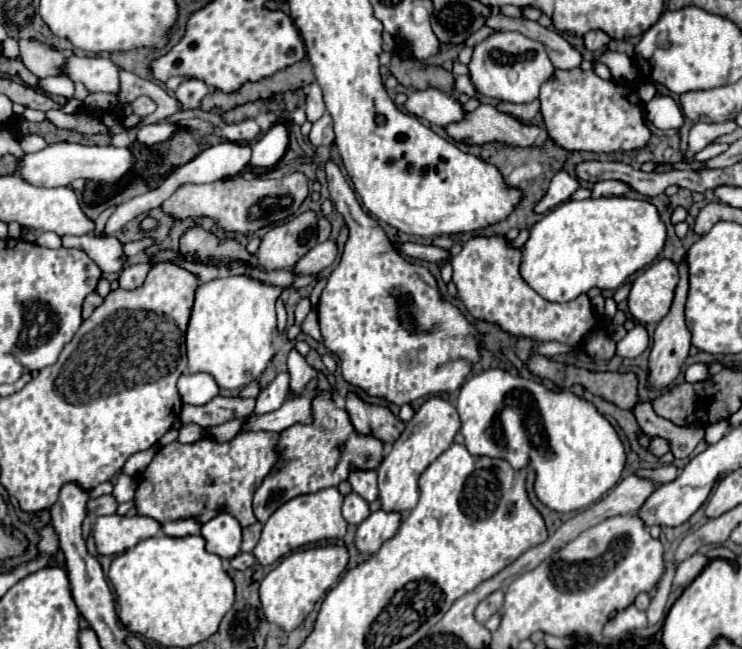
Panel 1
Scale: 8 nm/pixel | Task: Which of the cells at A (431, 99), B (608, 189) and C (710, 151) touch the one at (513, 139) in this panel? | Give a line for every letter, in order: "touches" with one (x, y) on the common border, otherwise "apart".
A: touches (456, 120)
B: apart
C: apart

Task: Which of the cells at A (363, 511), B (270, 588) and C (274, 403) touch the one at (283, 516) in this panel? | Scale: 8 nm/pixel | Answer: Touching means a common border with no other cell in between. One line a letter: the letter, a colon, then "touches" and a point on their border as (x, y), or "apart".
A: touches (341, 512)
B: touches (296, 549)
C: apart

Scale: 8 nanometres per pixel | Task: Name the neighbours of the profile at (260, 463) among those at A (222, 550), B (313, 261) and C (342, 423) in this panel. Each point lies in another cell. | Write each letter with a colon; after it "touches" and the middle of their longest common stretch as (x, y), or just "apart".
A: touches (225, 513)
B: apart
C: touches (265, 476)

